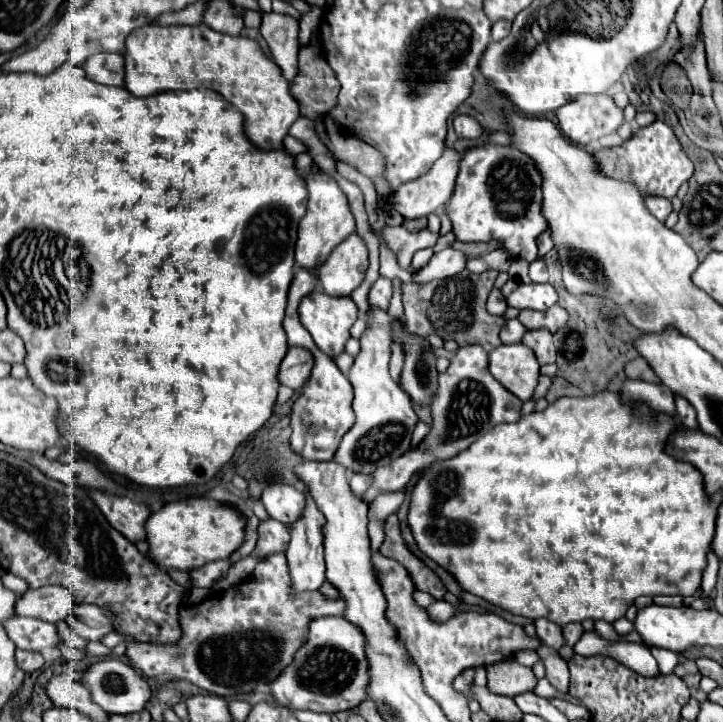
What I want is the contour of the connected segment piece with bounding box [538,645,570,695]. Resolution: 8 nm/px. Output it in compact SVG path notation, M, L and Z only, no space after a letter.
M540 647L538 649L540 659L546 665L546 679L550 681L550 685L554 689L558 689L560 693L568 695L568 683L570 683L570 673L568 673L568 665L566 661L558 655L558 651L552 651L550 647Z

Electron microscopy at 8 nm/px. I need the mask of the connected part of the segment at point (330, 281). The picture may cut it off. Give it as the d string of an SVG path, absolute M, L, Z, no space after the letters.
M352 233L338 247L334 247L332 255L320 267L322 289L328 295L350 295L364 279L368 269L368 249L362 237Z

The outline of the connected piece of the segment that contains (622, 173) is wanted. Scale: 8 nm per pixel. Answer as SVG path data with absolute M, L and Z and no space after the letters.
M654 121L652 125L638 129L620 147L596 149L594 157L600 163L604 175L622 181L634 181L642 195L660 195L670 199L676 195L678 187L694 173L694 163L682 149L682 143L674 135L674 131L664 121Z

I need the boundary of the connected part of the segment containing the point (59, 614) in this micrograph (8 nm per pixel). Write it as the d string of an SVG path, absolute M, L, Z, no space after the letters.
M47 585L26 591L20 595L14 611L24 617L36 617L48 623L56 623L66 619L66 613L74 607L74 597L68 589L58 585Z

